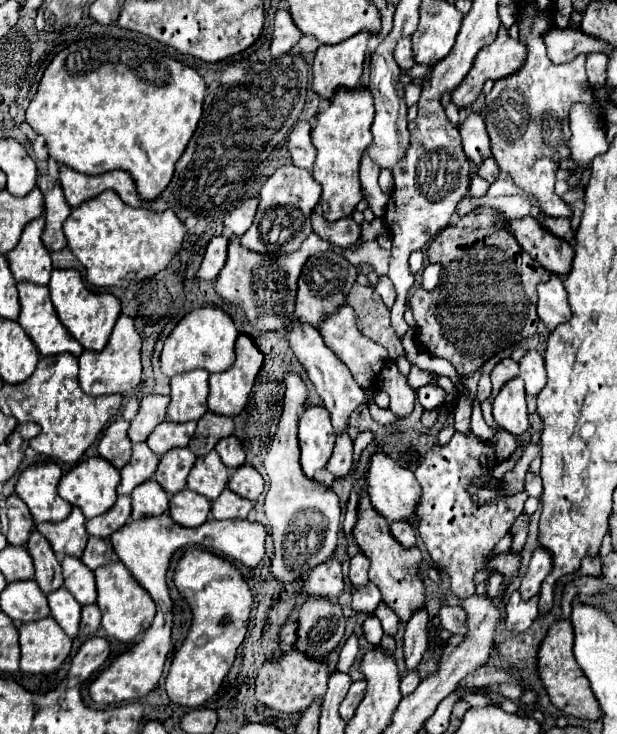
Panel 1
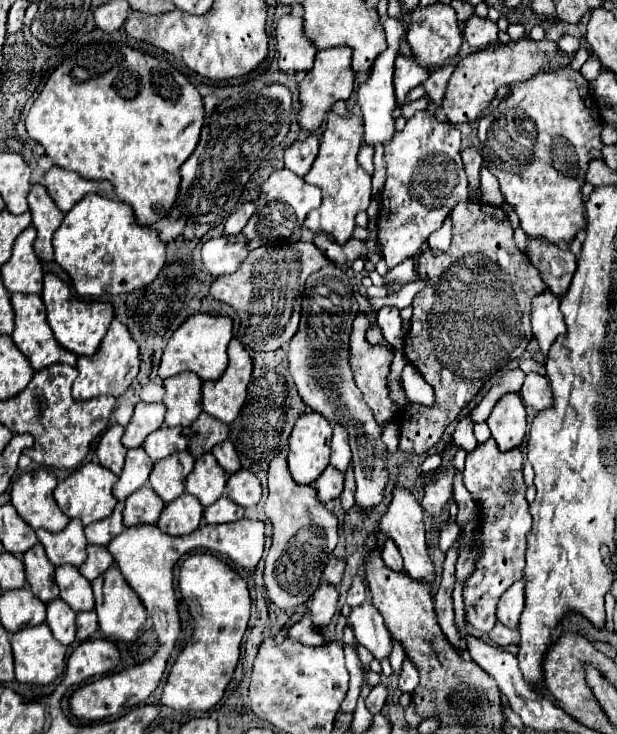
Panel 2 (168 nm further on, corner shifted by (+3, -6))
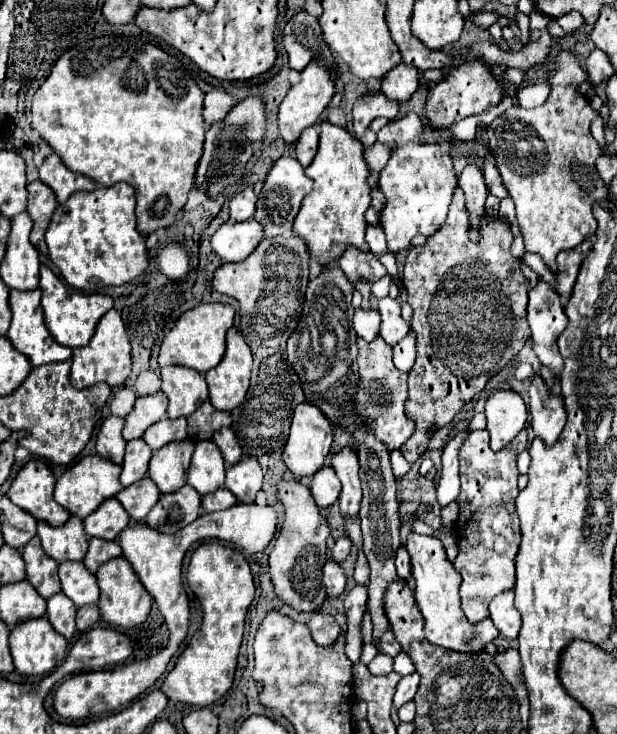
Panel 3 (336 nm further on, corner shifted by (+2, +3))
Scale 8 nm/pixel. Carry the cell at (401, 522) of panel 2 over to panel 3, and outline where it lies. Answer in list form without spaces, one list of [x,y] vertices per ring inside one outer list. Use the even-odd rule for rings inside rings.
[[[418,533],[408,535],[406,549],[412,557],[412,577],[414,577],[414,593],[416,593],[416,605],[424,615],[424,631],[426,639],[434,645],[440,645],[444,649],[462,651],[462,653],[477,654],[484,651],[484,647],[498,637],[498,629],[490,618],[483,619],[480,623],[468,623],[468,619],[462,613],[460,607],[460,573],[454,569],[454,565],[448,561],[446,551],[442,547],[442,541],[436,537],[426,537]]]

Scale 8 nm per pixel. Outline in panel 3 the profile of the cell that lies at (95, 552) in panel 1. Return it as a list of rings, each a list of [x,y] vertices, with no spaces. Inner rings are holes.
[[[90,539],[90,547],[88,547],[88,553],[84,557],[84,565],[88,567],[88,571],[96,573],[96,569],[114,559],[114,557],[120,557],[122,555],[122,547],[116,543],[116,541],[106,541],[106,539]]]

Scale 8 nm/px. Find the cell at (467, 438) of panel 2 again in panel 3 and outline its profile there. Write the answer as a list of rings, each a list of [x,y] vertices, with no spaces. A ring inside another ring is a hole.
[[[468,431],[458,433],[444,447],[444,453],[442,453],[442,477],[440,477],[438,485],[436,485],[436,501],[438,501],[440,507],[446,507],[448,503],[452,503],[458,497],[458,491],[460,491],[458,447],[462,445],[462,441],[464,441],[466,435],[468,435]]]

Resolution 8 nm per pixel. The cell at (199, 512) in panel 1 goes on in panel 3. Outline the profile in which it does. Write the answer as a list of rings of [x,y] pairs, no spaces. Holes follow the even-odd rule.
[[[184,485],[182,489],[160,495],[158,505],[146,515],[146,525],[160,533],[176,533],[200,515],[200,495]]]

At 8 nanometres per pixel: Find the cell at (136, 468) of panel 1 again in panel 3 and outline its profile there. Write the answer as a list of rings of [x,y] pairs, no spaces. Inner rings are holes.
[[[144,439],[128,441],[124,463],[122,463],[122,473],[120,473],[120,483],[124,487],[128,487],[128,485],[140,481],[148,471],[150,457],[152,457],[152,449],[146,445]]]

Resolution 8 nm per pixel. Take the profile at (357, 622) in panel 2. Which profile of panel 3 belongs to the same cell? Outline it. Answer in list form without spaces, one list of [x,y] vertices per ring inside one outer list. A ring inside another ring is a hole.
[[[392,631],[384,633],[384,637],[380,641],[380,647],[382,647],[382,653],[386,653],[390,657],[396,657],[398,653],[402,653],[402,647],[398,645],[398,641],[396,641],[396,637],[394,637]]]

